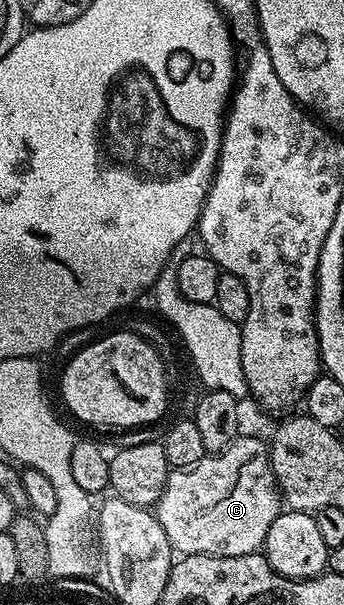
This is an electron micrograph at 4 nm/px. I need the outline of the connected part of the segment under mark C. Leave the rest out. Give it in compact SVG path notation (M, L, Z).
M240 434L223 451L204 455L197 465L177 467L168 474L165 489L153 507L155 516L169 537L172 552L185 555L220 555L241 557L264 550L269 525L281 514L279 485L271 468L271 453L266 442L255 435Z

